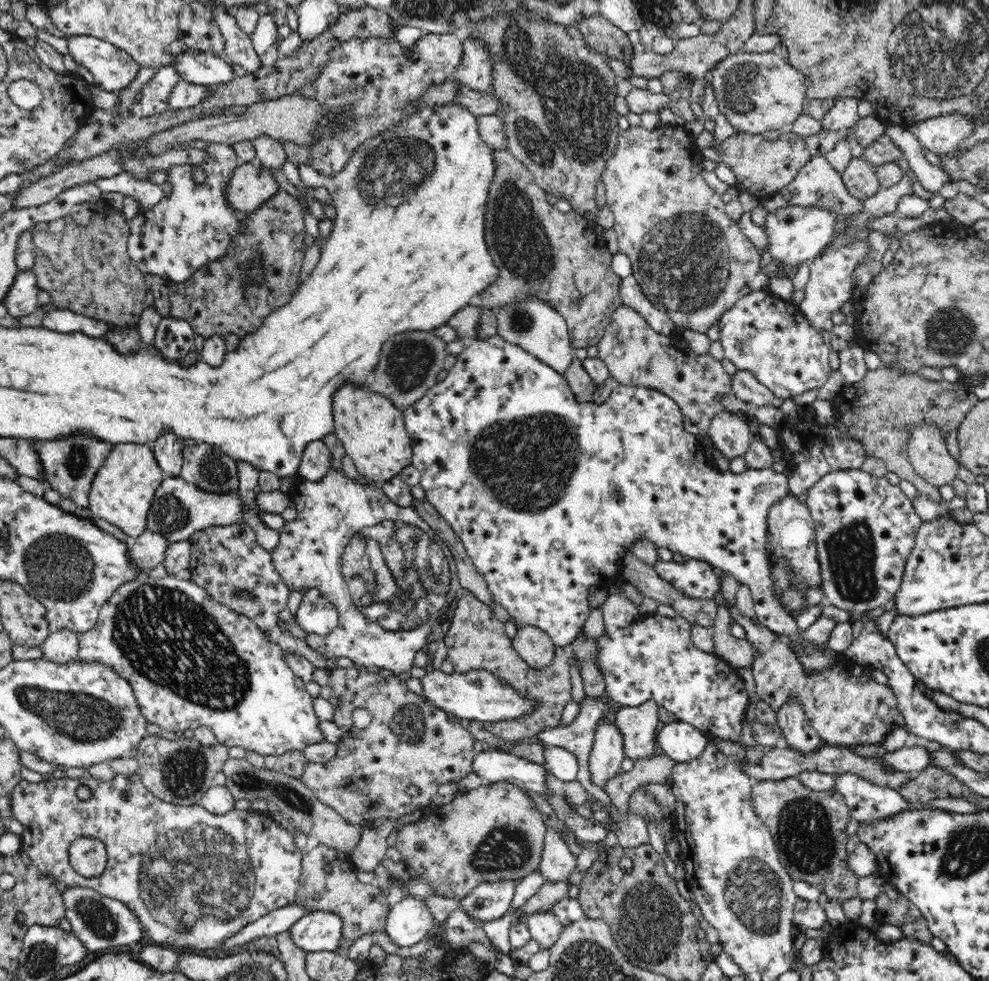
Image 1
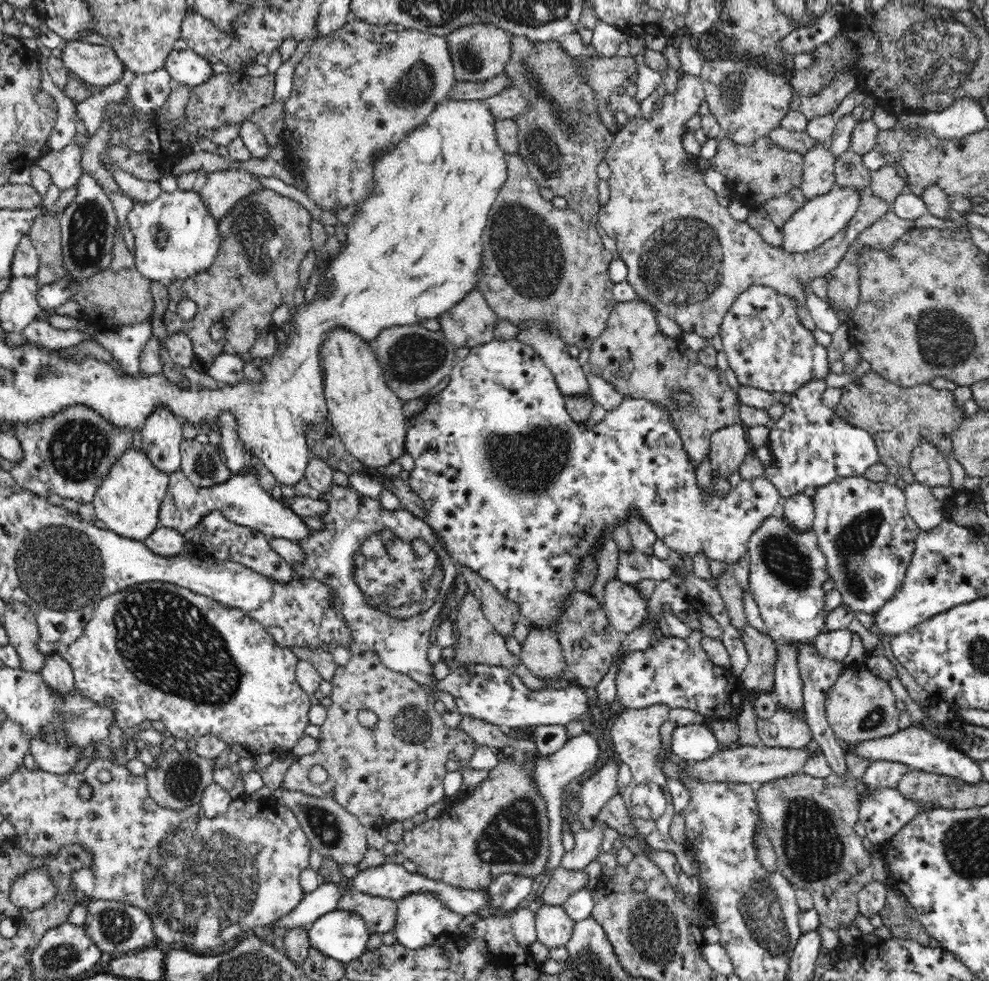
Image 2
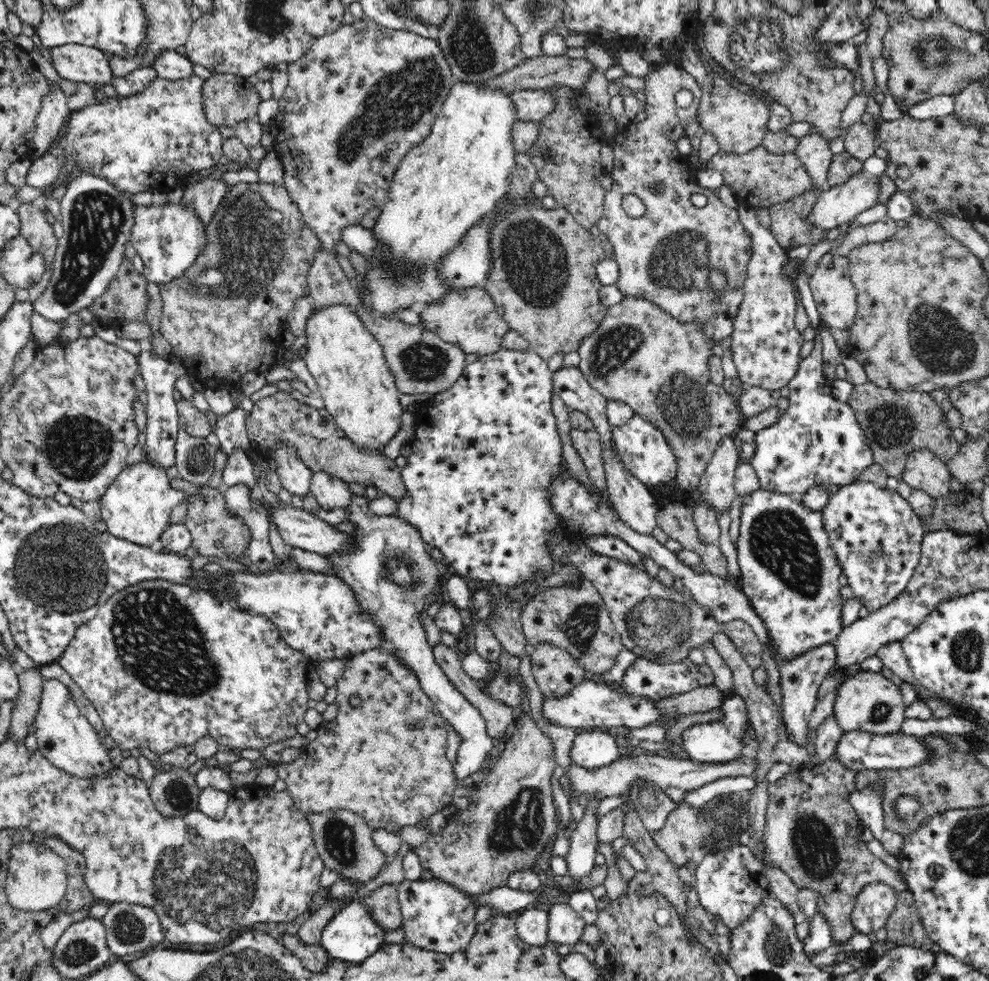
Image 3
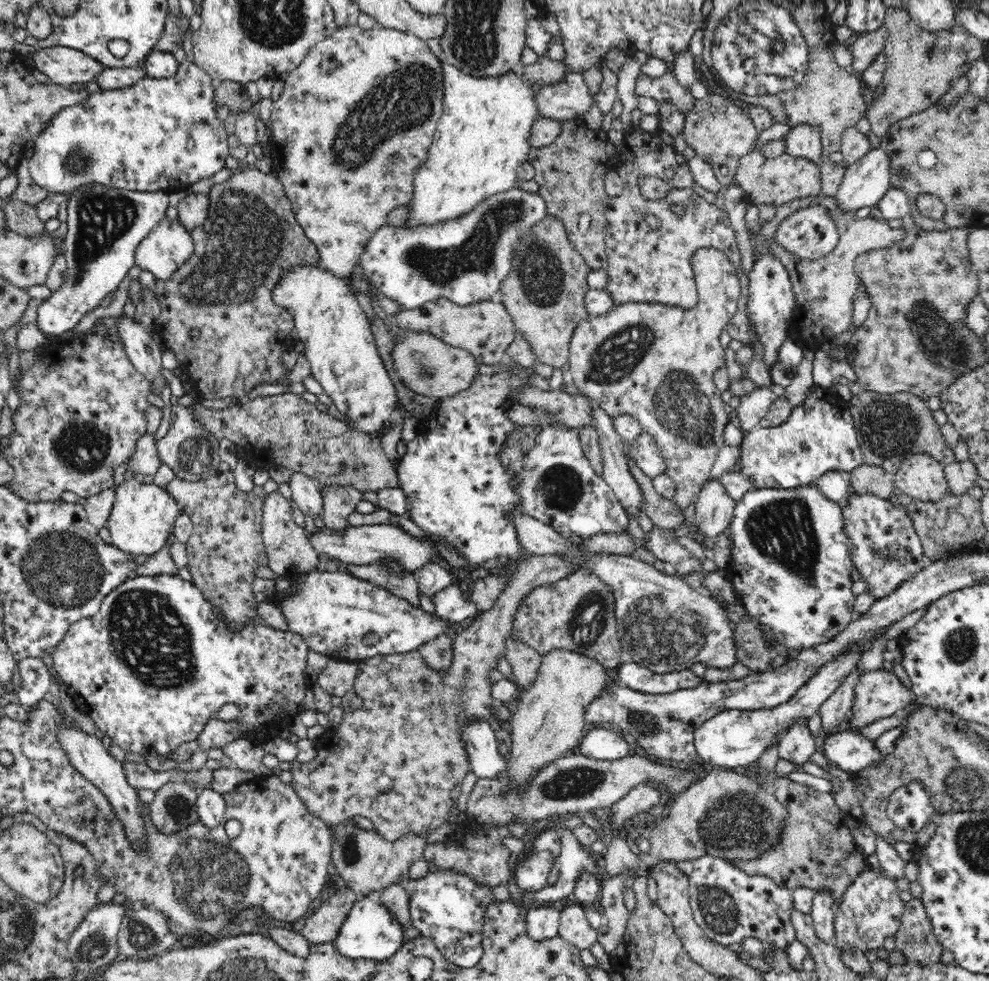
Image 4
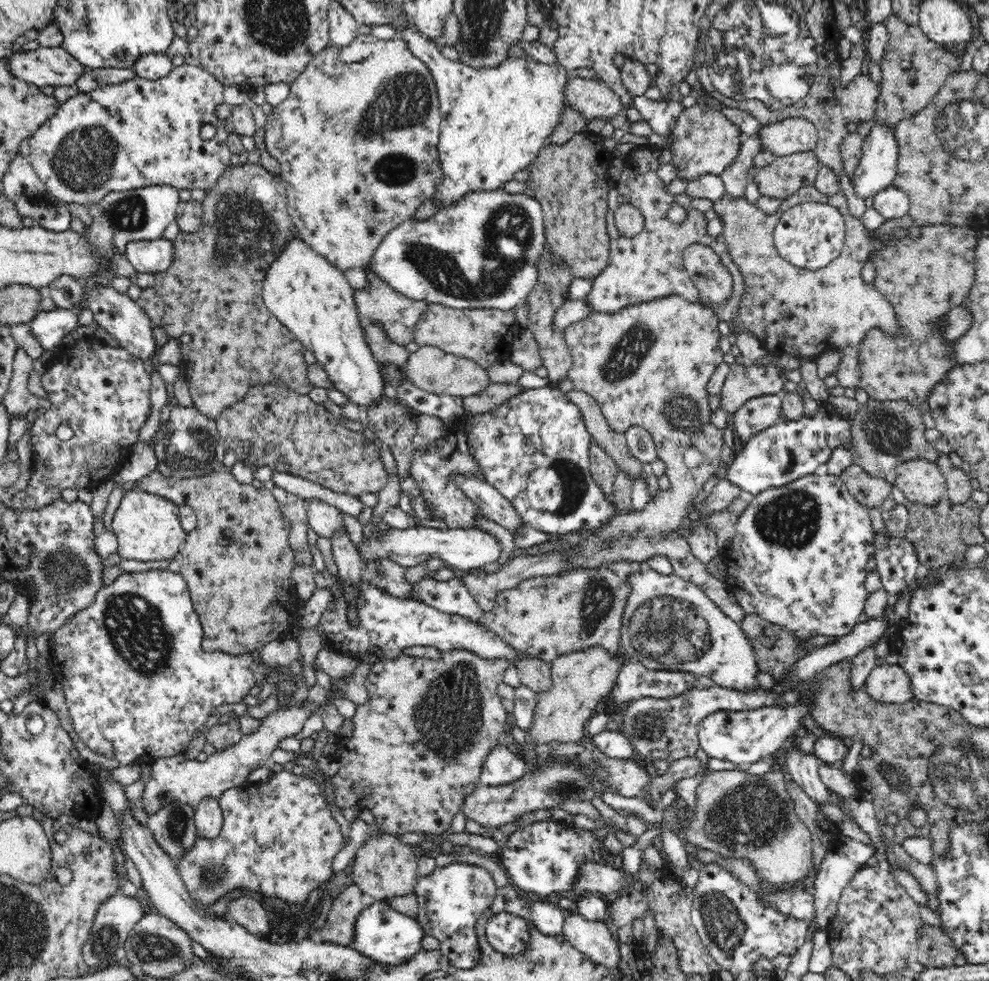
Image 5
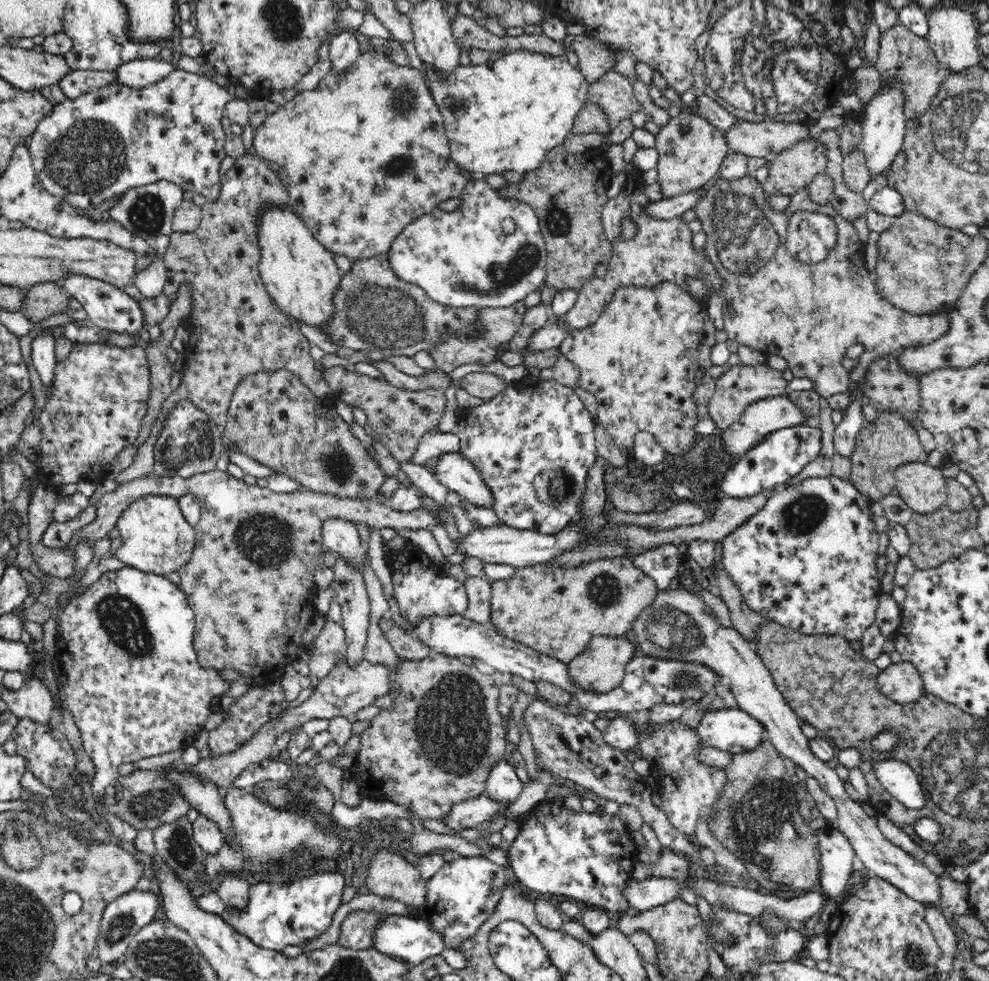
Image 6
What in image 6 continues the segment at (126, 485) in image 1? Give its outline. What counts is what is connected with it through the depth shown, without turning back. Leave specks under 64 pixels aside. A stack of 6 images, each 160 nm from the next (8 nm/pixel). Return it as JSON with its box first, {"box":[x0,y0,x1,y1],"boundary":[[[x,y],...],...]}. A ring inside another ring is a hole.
{"box":[115,495,196,577],"boundary":[[[147,495],[138,498],[123,510],[121,518],[118,518],[117,527],[122,535],[122,544],[115,555],[125,566],[166,577],[172,573],[179,573],[192,560],[192,554],[196,548],[196,530],[186,521],[180,509],[179,500],[174,497]]]}

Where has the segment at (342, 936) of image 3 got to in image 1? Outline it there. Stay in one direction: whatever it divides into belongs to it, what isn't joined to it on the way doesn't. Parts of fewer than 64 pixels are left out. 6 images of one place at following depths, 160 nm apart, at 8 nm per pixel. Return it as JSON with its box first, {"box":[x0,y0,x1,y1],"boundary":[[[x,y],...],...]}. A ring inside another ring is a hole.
{"box":[289,911,343,953],"boundary":[[[310,911],[289,930],[294,942],[307,953],[340,952],[343,922],[334,912]]]}

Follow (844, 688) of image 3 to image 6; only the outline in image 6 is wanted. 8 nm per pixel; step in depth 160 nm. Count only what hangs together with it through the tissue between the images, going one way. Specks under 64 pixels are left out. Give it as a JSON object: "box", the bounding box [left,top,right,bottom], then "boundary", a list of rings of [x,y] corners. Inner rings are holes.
{"box":[877,662,926,704],"boundary":[[[910,662],[890,664],[880,671],[877,681],[882,694],[898,704],[918,702],[926,694],[924,681]]]}

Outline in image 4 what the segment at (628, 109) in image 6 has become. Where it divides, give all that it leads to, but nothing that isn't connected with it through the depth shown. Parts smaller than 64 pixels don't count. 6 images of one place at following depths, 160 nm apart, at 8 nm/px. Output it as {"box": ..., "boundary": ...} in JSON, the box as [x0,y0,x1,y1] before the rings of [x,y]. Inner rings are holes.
{"box":[535,72,595,122],"boundary":[[[572,72],[566,74],[565,78],[558,83],[544,85],[535,99],[542,117],[568,122],[575,119],[576,116],[586,114],[586,111],[590,110],[590,107],[594,104],[595,95],[590,93],[590,87],[588,87],[583,74]]]}

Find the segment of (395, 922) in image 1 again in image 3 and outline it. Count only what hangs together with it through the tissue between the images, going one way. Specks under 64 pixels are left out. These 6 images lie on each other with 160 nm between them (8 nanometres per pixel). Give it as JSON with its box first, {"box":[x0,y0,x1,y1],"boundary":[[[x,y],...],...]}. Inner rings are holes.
{"box":[397,878,477,954],"boundary":[[[439,878],[405,879],[397,885],[399,901],[402,911],[401,928],[405,932],[405,940],[414,946],[444,954],[464,954],[467,946],[476,934],[477,897],[469,892],[456,888]]]}

